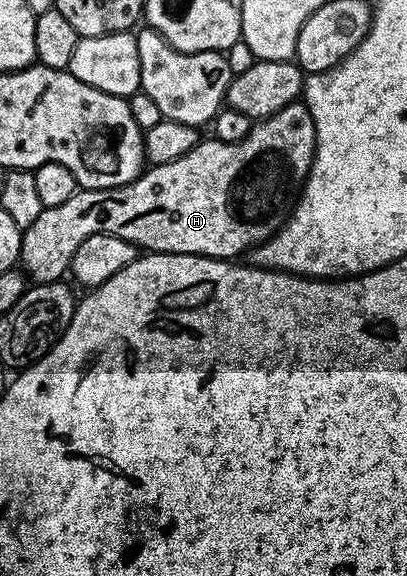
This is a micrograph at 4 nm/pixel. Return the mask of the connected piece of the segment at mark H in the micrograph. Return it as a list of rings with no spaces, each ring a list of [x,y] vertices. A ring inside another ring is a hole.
[[[305,102],[289,103],[282,111],[278,111],[272,117],[255,122],[250,128],[248,137],[244,137],[240,141],[225,143],[213,137],[203,138],[196,148],[197,154],[202,154],[202,159],[176,157],[176,161],[155,163],[149,169],[143,170],[137,179],[133,179],[131,183],[126,183],[122,187],[96,189],[95,191],[79,189],[75,195],[68,197],[68,201],[64,201],[64,205],[43,207],[40,217],[36,217],[36,221],[32,221],[32,225],[24,228],[22,231],[22,254],[20,256],[21,270],[35,284],[59,282],[69,272],[70,262],[76,253],[76,249],[80,249],[80,245],[84,245],[84,241],[93,235],[115,235],[146,253],[157,253],[159,255],[203,255],[209,259],[237,260],[239,257],[242,257],[238,255],[244,254],[246,250],[247,254],[251,249],[257,247],[259,243],[265,243],[286,222],[294,204],[300,198],[300,192],[310,172],[310,166],[314,160],[315,141],[316,125],[312,121],[312,113],[306,108]]]

